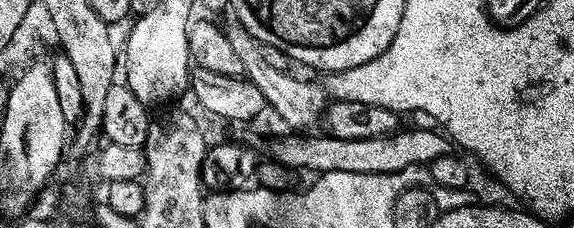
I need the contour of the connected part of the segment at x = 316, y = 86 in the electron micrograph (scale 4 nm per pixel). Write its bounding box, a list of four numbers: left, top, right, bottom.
[226,23,329,131]

